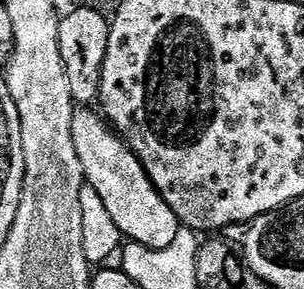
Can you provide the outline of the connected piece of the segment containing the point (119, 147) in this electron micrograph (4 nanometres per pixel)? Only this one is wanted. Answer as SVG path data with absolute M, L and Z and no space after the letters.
M77 110L71 122L71 138L75 138L75 154L83 166L85 183L91 185L95 194L103 198L115 226L119 226L126 241L142 244L148 248L171 246L179 227L177 216L163 202L159 190L143 170L141 159L129 149L128 144L113 131L112 127L96 111Z

